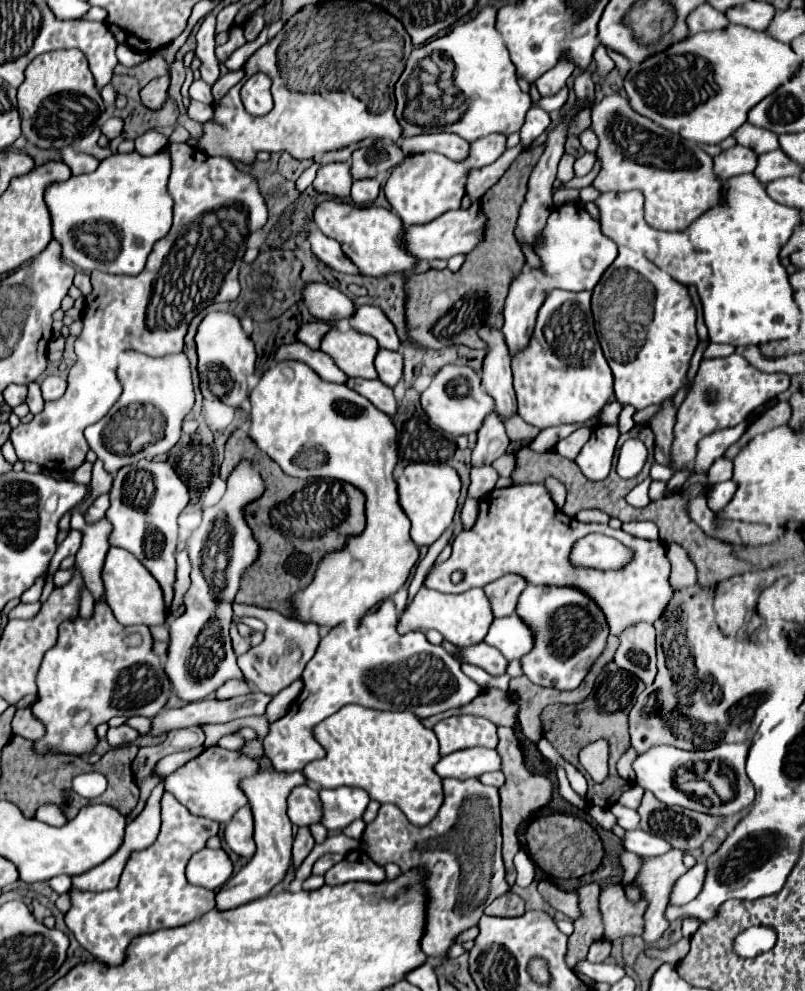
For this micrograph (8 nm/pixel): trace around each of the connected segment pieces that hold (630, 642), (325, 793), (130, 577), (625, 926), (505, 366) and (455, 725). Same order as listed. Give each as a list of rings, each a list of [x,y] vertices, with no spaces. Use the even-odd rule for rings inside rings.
[[[637,624],[619,636],[621,644],[615,654],[615,664],[651,686],[657,674],[655,658],[655,628],[651,624]]]
[[[339,786],[333,790],[319,790],[323,802],[323,826],[327,830],[343,830],[353,820],[361,818],[367,810],[369,796],[367,792],[351,786]]]
[[[121,548],[109,550],[105,558],[105,568],[103,568],[103,584],[105,584],[107,604],[113,610],[119,624],[123,626],[133,626],[133,624],[163,626],[167,622],[167,606],[165,606],[163,590],[159,582],[155,582],[149,570],[127,550],[121,550]]]
[[[607,886],[601,890],[601,912],[605,924],[605,938],[615,940],[623,936],[643,934],[643,914],[647,910],[647,900],[631,904],[625,898],[623,886]]]
[[[483,328],[479,332],[483,340],[487,342],[487,356],[483,362],[483,388],[487,394],[495,400],[495,412],[501,420],[507,420],[517,414],[517,400],[515,400],[515,388],[513,388],[513,372],[511,372],[511,358],[509,350],[505,346],[503,334],[499,330]]]
[[[451,716],[435,724],[433,730],[439,738],[441,756],[471,746],[485,746],[485,748],[497,746],[497,726],[487,718]]]

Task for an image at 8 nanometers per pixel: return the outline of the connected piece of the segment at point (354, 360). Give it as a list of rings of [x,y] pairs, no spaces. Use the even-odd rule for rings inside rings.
[[[333,328],[321,342],[321,350],[327,352],[335,364],[351,378],[377,378],[377,370],[375,370],[375,356],[379,352],[379,344],[367,336],[367,334],[359,334],[355,330],[347,330],[347,332],[341,332],[337,328]]]

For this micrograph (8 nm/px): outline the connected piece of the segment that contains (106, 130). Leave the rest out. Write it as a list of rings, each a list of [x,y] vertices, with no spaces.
[[[109,118],[109,120],[101,126],[101,134],[107,136],[109,140],[117,138],[117,136],[121,134],[121,130],[123,130],[123,120],[121,120],[121,118]]]

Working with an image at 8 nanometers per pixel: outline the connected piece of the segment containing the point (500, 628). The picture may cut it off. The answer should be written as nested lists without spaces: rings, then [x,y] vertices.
[[[517,614],[495,618],[485,642],[499,648],[507,660],[521,660],[535,646],[535,630],[527,626]]]

